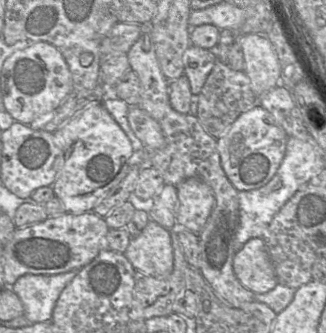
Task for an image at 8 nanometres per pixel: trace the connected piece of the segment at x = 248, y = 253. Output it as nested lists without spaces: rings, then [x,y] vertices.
[[[262,238],[249,239],[233,258],[233,270],[240,283],[253,293],[266,293],[278,283]]]

